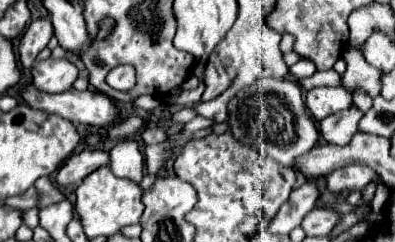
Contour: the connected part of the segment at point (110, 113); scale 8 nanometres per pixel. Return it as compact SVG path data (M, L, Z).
M32 85L22 91L22 99L26 105L36 109L44 109L48 113L56 113L74 125L94 125L94 127L108 127L118 119L120 109L116 103L104 95L94 91L76 91L68 89L64 93L42 93L36 91Z

